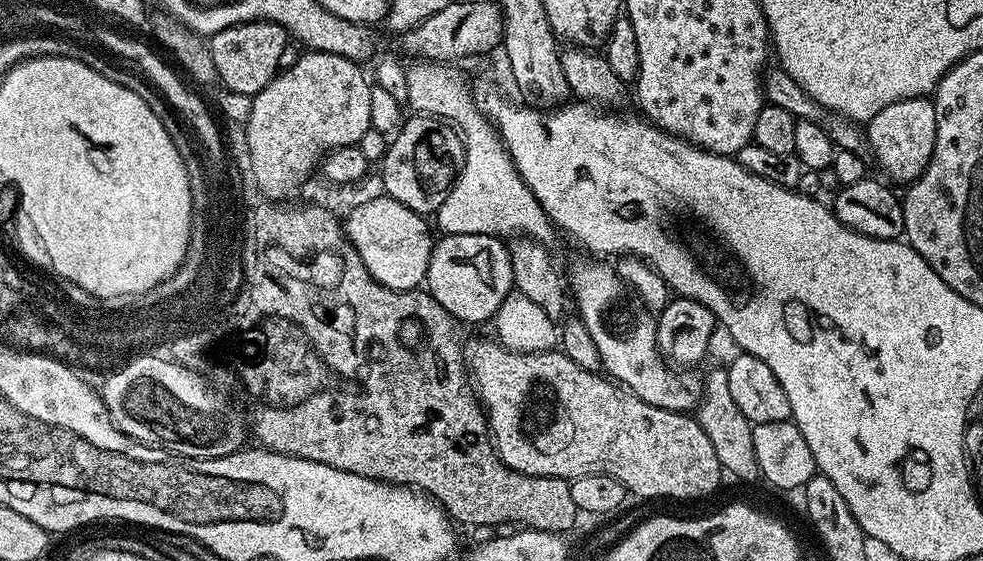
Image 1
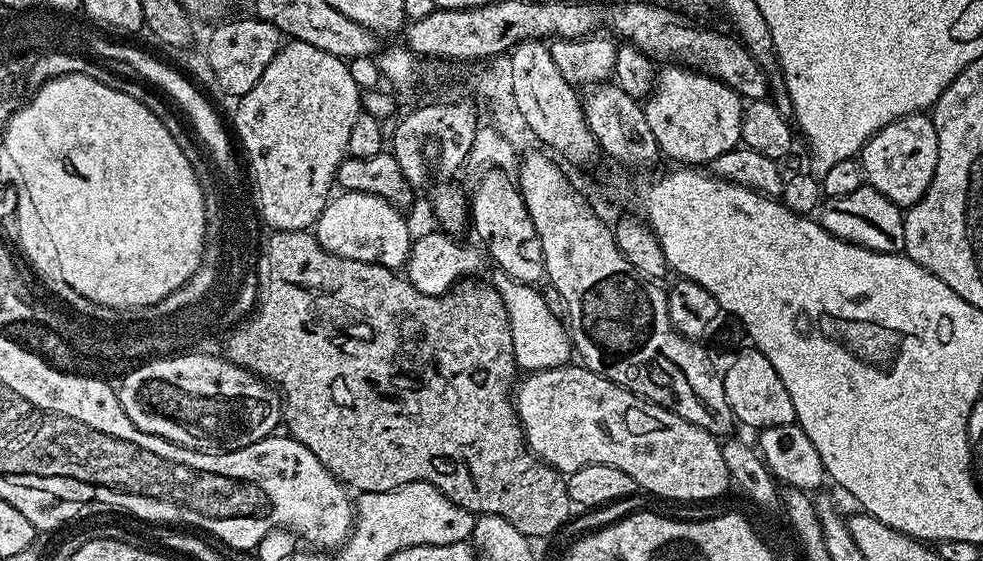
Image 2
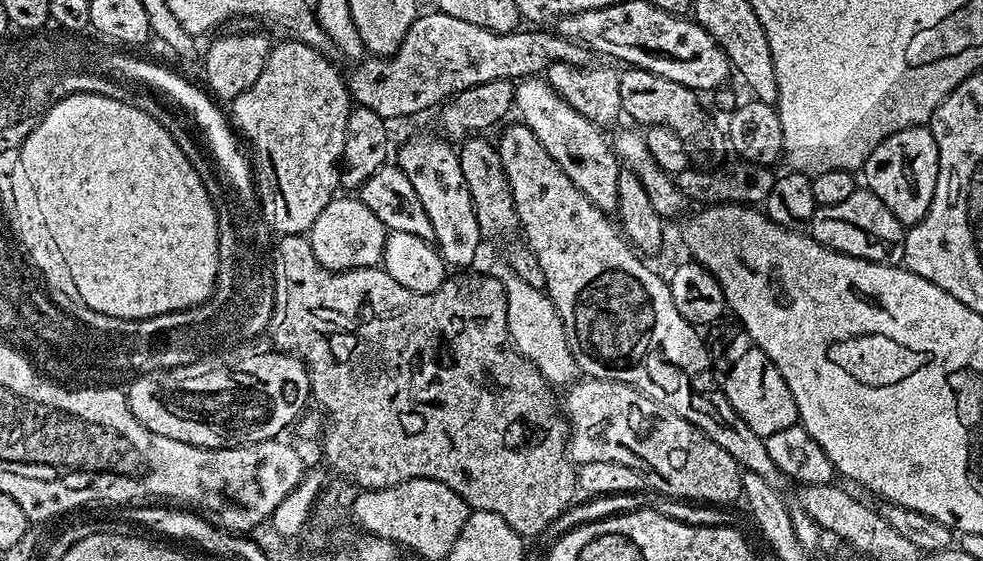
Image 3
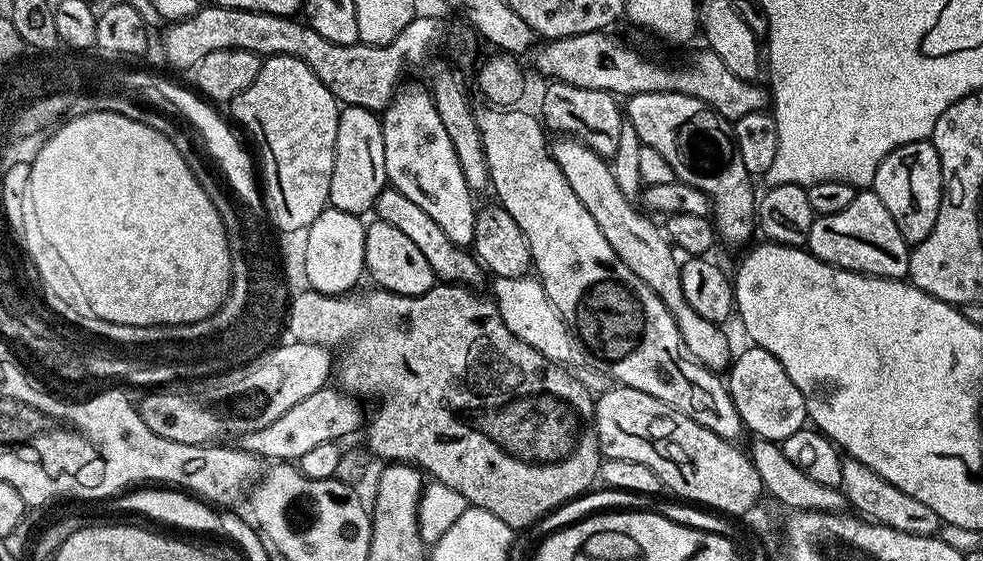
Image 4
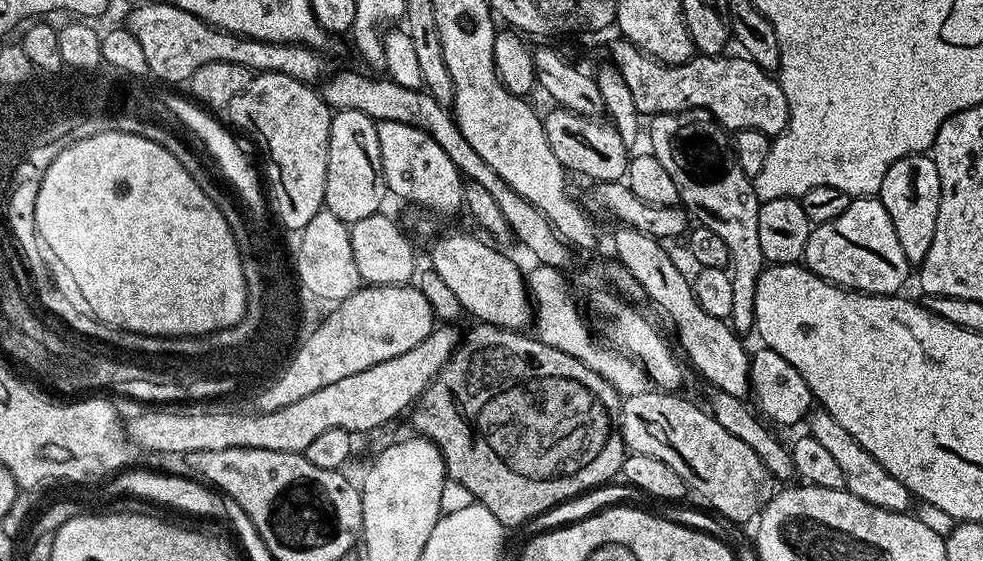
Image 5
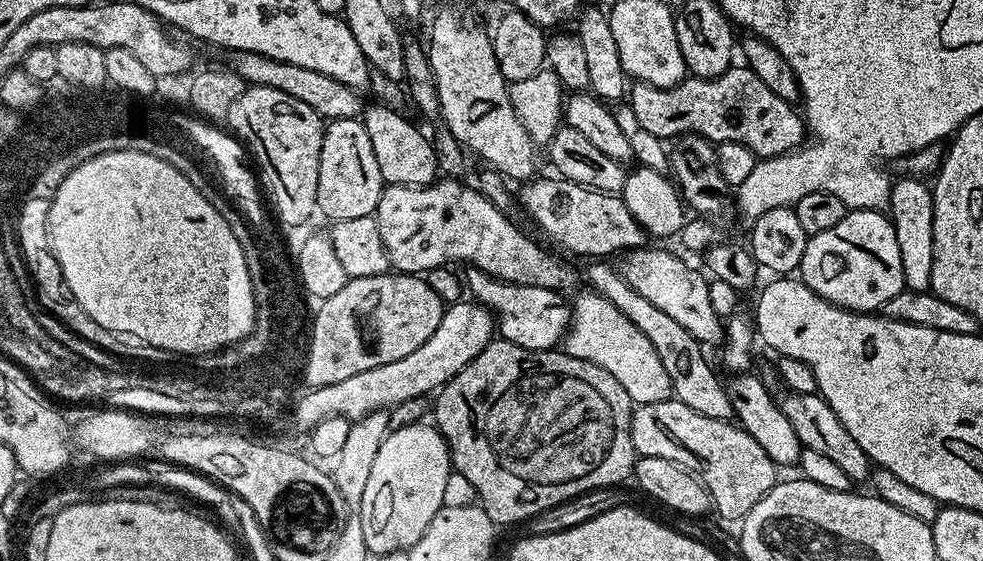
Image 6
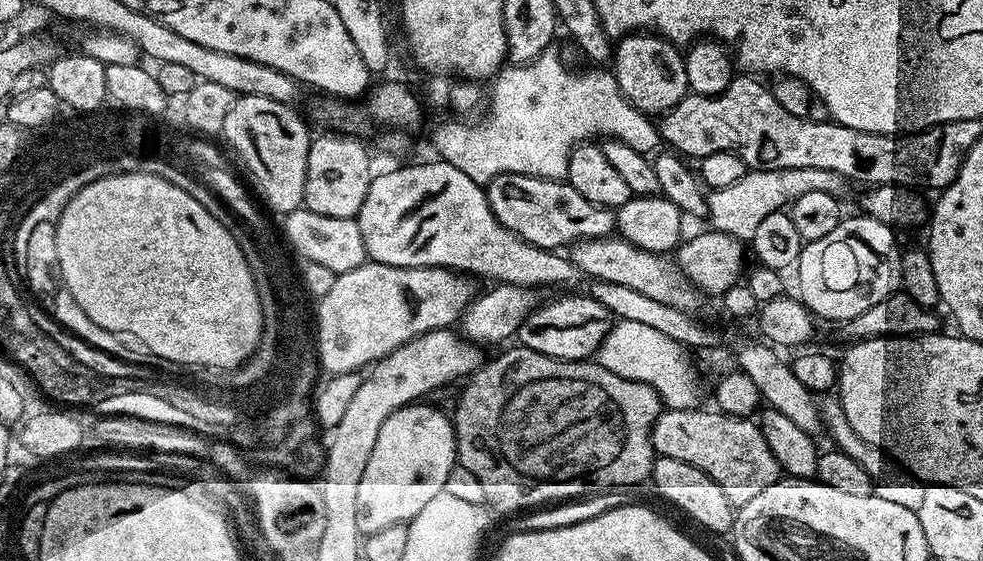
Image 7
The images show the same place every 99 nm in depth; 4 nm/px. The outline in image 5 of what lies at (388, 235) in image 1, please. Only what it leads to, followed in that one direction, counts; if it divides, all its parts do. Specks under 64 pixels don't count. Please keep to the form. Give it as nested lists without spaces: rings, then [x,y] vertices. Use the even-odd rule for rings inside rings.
[[[321,209],[300,230],[300,242],[294,256],[294,272],[299,285],[312,296],[337,304],[349,297],[361,287],[362,281],[356,265],[353,250],[350,249],[349,227],[340,219],[330,214],[328,209]]]

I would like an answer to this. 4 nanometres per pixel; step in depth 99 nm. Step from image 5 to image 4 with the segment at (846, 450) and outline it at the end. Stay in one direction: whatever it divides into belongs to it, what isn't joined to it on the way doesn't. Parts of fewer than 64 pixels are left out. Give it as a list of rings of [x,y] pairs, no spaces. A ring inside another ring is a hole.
[[[851,458],[844,460],[839,489],[848,499],[849,505],[863,519],[870,520],[873,524],[902,530],[902,534],[934,536],[940,531],[942,522],[938,518],[938,514],[934,514],[934,510],[930,510],[930,506],[918,502],[918,498],[910,498],[910,494],[906,494],[902,490],[898,490],[898,486],[886,482],[886,478],[882,478],[882,474],[874,474],[874,470],[870,470],[870,466],[866,466],[862,462]]]

